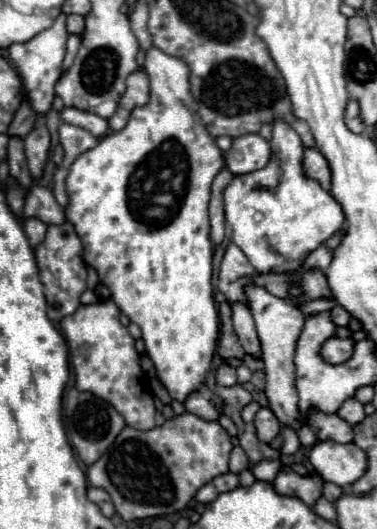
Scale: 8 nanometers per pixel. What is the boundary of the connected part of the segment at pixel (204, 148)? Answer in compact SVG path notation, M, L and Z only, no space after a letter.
M151 47L147 51L147 59L145 59L145 73L149 75L151 81L151 93L149 93L149 103L145 107L137 107L133 109L127 125L123 131L113 133L103 137L97 147L85 151L83 155L79 155L75 159L75 163L69 169L67 175L67 195L69 195L69 207L65 209L67 221L73 223L81 243L83 243L83 259L85 263L93 265L99 273L99 281L111 291L113 301L117 303L117 307L133 321L141 327L143 339L145 339L145 351L149 355L149 359L155 365L157 371L157 379L161 381L161 385L167 389L169 397L175 401L185 401L191 393L199 391L205 385L205 379L211 371L213 365L213 355L217 349L217 337L219 337L219 313L215 309L215 301L213 301L213 285L211 285L212 260L214 246L211 237L209 237L209 213L207 213L207 205L209 205L209 195L211 195L211 183L217 175L217 171L223 167L223 151L215 145L213 137L207 133L207 129L201 123L201 117L197 113L197 103L191 97L189 91L189 67L179 61L177 57L171 57L163 51L159 51L157 47Z

